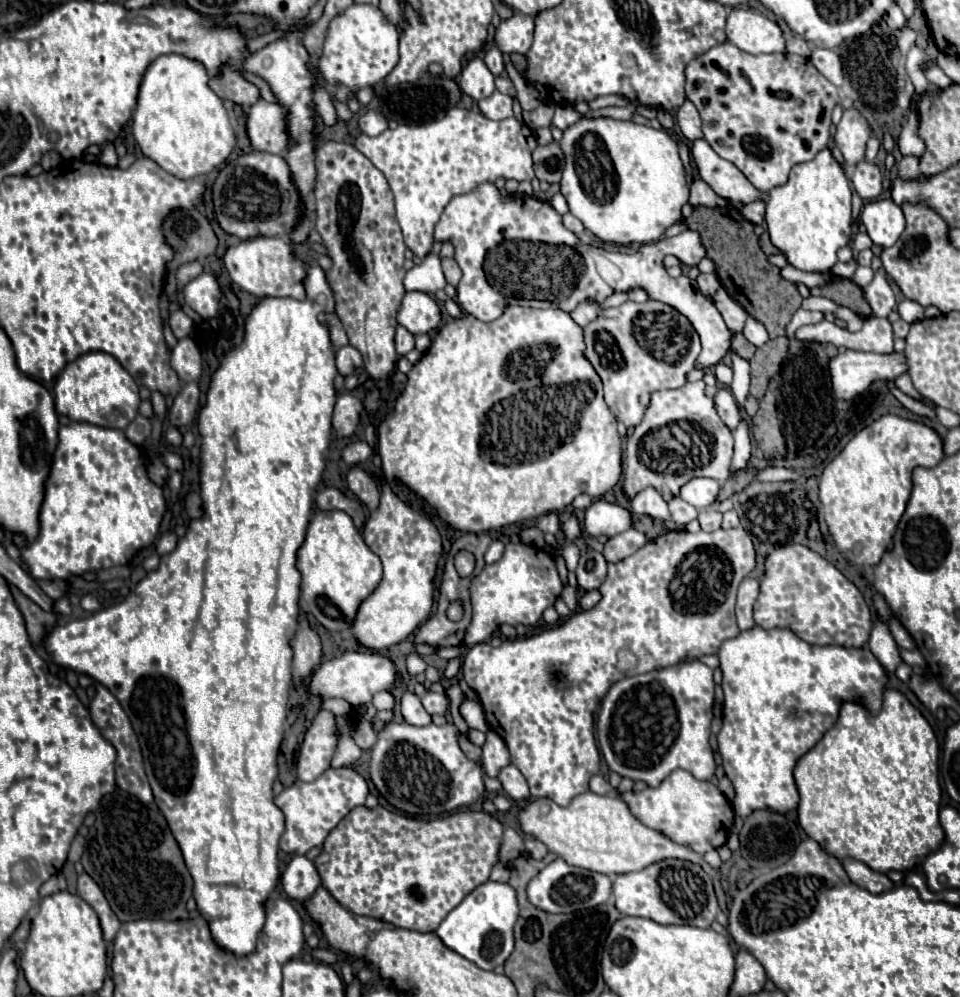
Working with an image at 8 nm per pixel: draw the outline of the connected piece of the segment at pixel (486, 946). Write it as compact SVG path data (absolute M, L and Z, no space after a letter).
M485 882L447 914L447 918L441 922L435 934L449 950L471 960L483 970L495 970L497 966L503 966L513 952L515 946L513 926L517 916L519 908L517 908L515 890L509 884Z

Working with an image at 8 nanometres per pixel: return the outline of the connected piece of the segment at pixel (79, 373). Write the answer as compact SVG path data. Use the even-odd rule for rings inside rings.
M87 352L67 364L55 382L55 410L77 422L125 430L139 412L139 388L129 372L105 352Z

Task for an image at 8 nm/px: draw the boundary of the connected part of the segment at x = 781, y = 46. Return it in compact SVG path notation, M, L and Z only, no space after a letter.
M733 8L727 16L727 40L747 54L771 54L785 50L785 38L777 22L747 8Z

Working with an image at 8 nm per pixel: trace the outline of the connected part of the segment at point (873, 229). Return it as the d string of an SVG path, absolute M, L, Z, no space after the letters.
M875 200L863 208L861 222L867 228L873 244L881 248L891 248L905 230L905 216L893 200Z

